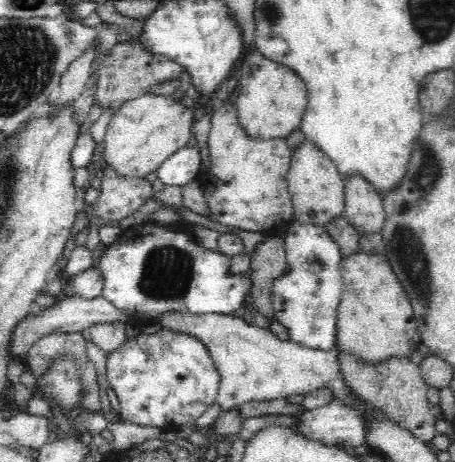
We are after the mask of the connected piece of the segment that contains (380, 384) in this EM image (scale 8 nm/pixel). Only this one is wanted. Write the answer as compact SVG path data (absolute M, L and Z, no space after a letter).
M338 353L341 364L341 374L347 388L359 399L382 411L387 419L407 429L421 441L431 441L437 435L435 429L436 417L428 402L429 386L422 379L420 368L409 358L389 358L379 365L368 365L353 354Z

